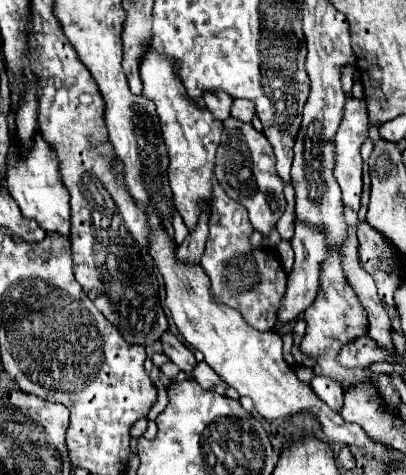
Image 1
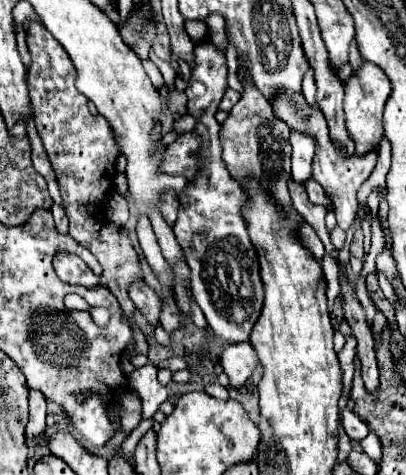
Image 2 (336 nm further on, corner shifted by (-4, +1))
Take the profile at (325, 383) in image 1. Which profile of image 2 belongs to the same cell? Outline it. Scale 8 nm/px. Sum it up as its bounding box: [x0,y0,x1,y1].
[341,407,369,441]

